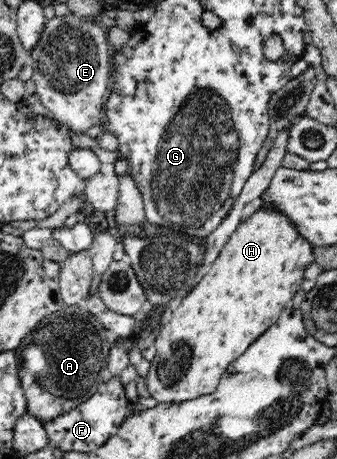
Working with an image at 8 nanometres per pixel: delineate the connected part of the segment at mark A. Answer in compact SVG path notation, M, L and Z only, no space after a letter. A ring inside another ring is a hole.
M84 305L65 306L44 317L37 324L27 340L21 341L21 346L16 349L19 356L19 379L28 403L27 414L43 423L50 422L61 414L69 413L71 409L97 393L98 385L110 378L107 368L110 340L106 331L107 329L93 314L89 313Z

